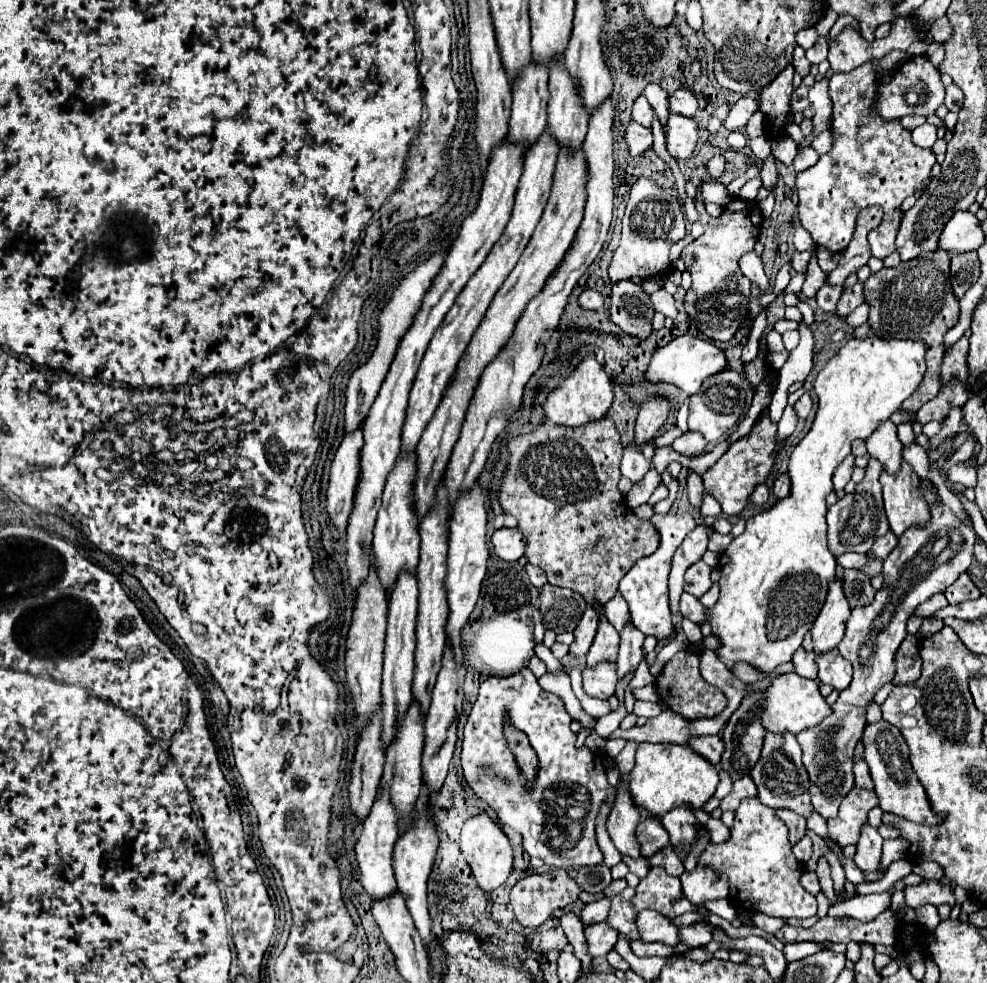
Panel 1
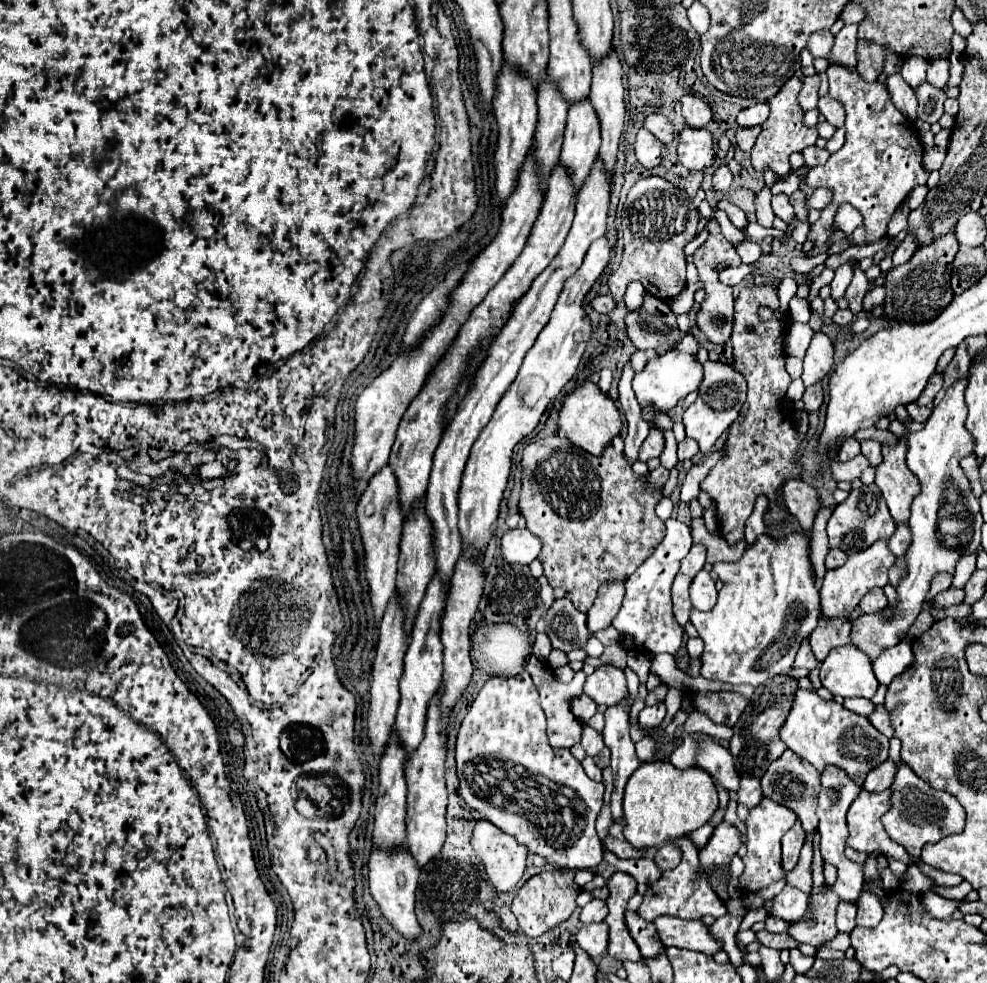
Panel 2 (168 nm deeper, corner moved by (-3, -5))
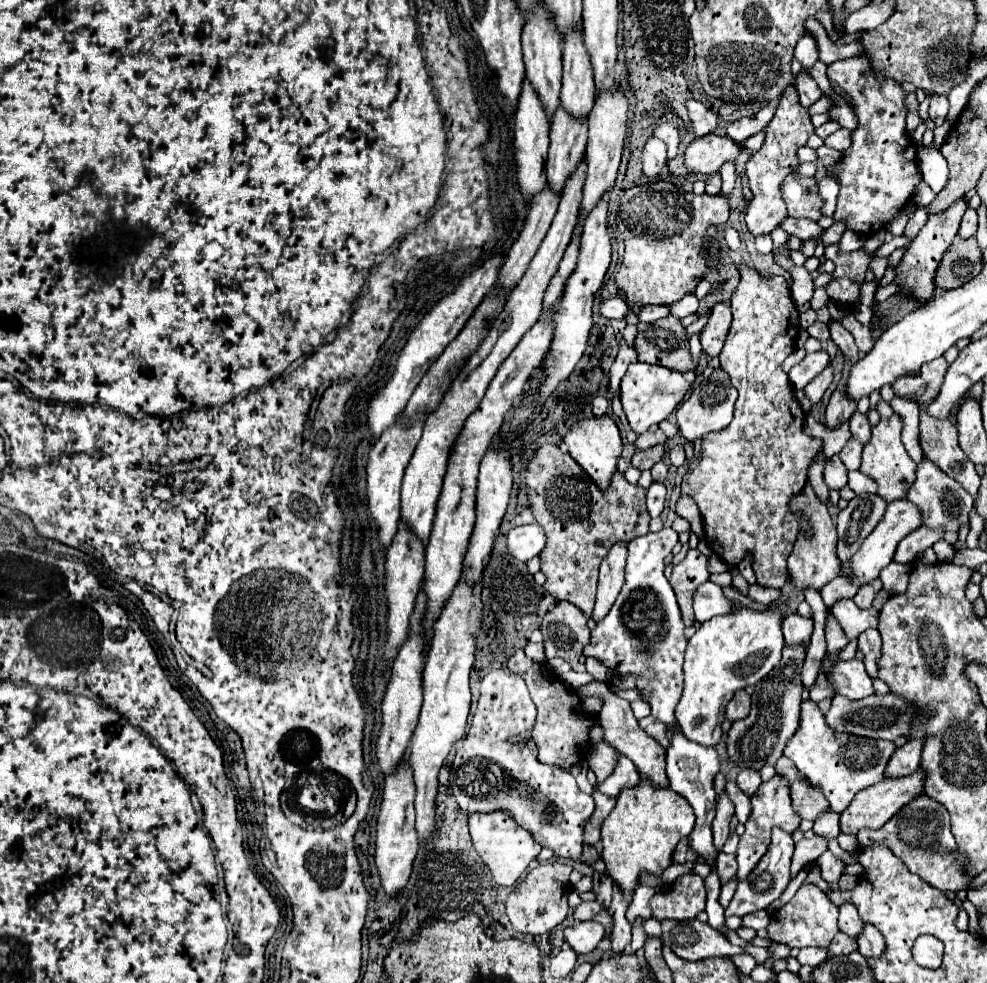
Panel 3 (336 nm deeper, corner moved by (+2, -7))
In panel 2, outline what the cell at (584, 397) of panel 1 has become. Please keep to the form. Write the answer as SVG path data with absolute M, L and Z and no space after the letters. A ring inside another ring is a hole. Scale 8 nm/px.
M583 382L579 388L575 388L561 406L559 412L559 436L569 438L579 448L587 450L589 454L601 454L603 448L619 434L621 430L621 414L615 406L615 402L601 392L601 388L593 382Z

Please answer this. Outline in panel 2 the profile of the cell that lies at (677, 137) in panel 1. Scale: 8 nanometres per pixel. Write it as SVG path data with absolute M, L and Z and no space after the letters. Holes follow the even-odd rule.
M687 126L677 136L677 156L685 168L705 170L707 166L711 166L711 162L715 158L713 134L705 128L693 130Z

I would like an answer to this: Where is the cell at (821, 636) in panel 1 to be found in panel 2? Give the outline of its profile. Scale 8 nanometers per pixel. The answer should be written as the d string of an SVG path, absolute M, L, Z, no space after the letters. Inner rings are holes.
M879 540L867 550L851 554L847 564L835 570L827 570L821 584L821 612L825 618L841 618L851 620L851 612L857 608L863 594L877 586L889 584L889 568L895 564L895 556L887 548L887 540Z

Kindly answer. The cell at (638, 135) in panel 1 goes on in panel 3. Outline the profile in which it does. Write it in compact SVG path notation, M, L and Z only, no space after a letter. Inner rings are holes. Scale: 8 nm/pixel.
M650 138L646 142L646 148L642 152L642 168L648 178L660 176L662 168L666 166L668 156L666 156L666 144L658 138Z

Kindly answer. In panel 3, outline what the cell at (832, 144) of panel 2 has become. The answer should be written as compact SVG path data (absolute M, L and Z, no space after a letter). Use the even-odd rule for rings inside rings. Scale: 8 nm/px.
M840 128L840 130L836 130L834 134L830 134L826 140L824 140L824 144L826 146L830 146L830 148L834 148L834 150L846 150L850 144L852 144L852 140L850 140L850 130L846 130L846 128Z

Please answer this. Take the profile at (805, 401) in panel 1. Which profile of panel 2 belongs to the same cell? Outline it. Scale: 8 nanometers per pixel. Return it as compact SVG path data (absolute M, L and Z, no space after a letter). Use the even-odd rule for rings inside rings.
M819 382L813 384L813 386L809 386L809 388L805 390L803 402L805 402L805 412L815 412L815 410L819 410L819 406L821 406L821 402L823 402L823 388L821 388Z

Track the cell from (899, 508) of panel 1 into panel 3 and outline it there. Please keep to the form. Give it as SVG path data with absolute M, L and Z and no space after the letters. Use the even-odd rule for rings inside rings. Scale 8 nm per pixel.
M892 414L892 418L888 420L880 418L880 422L872 426L872 436L868 444L864 444L864 452L862 452L860 472L870 476L878 484L878 496L882 496L886 502L906 498L906 492L914 480L916 462L908 456L902 444L902 428L904 428L904 422L898 414Z

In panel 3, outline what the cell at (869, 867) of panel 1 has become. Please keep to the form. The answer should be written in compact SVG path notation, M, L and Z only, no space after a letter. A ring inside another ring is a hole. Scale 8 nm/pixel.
M866 924L864 932L858 936L858 952L864 958L884 954L884 936L880 936L880 932L872 924Z

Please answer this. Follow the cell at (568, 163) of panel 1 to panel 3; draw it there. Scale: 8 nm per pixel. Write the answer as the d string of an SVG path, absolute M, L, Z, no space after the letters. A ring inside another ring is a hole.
M582 32L568 36L562 50L564 78L562 78L562 106L576 118L586 118L594 106L594 80L588 52L584 52Z

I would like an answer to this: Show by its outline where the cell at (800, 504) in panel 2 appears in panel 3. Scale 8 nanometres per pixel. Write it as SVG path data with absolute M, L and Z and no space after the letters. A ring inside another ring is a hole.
M806 486L798 496L794 496L790 500L790 508L794 512L804 514L810 522L812 522L812 536L804 536L800 534L800 538L796 540L794 552L788 558L788 574L790 574L790 582L794 584L796 590L822 590L824 584L828 584L830 580L834 580L840 574L840 558L836 554L836 542L838 542L838 534L836 534L836 526L828 514L828 508L816 498L812 486Z

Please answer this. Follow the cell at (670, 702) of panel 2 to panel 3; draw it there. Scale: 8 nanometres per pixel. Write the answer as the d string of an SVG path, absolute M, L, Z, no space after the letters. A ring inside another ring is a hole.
M592 682L592 684L588 684L588 686L582 686L582 688L578 688L578 694L580 694L580 698L586 698L586 696L600 696L600 698L604 698L604 706L602 706L602 710L600 710L600 714L598 714L600 726L604 728L604 740L606 740L610 746L614 746L620 754L624 754L626 758L630 758L630 760L634 762L636 770L638 770L644 778L648 778L654 786L666 788L666 786L668 786L668 778L666 778L666 772L664 772L666 750L664 750L656 740L652 740L646 732L640 730L638 720L634 718L634 714L632 714L632 710L630 710L630 704L628 704L626 700L622 700L620 696L612 694L604 682Z

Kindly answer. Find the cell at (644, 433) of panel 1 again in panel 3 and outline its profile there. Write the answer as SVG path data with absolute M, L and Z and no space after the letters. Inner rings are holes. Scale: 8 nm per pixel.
M652 446L648 450L638 450L632 458L632 466L638 470L650 470L664 456L664 446Z

